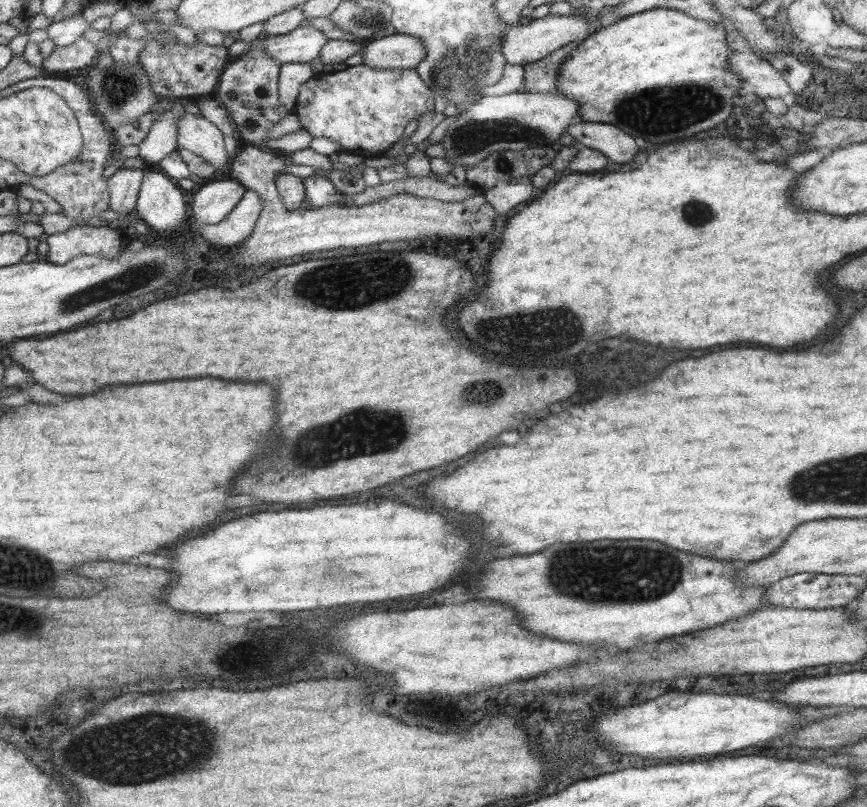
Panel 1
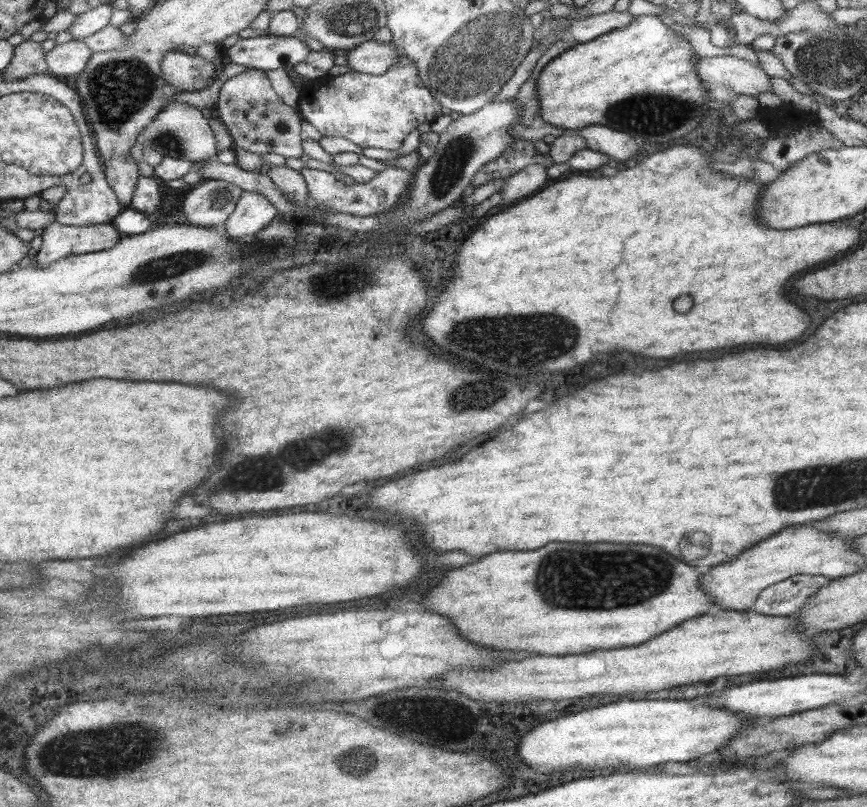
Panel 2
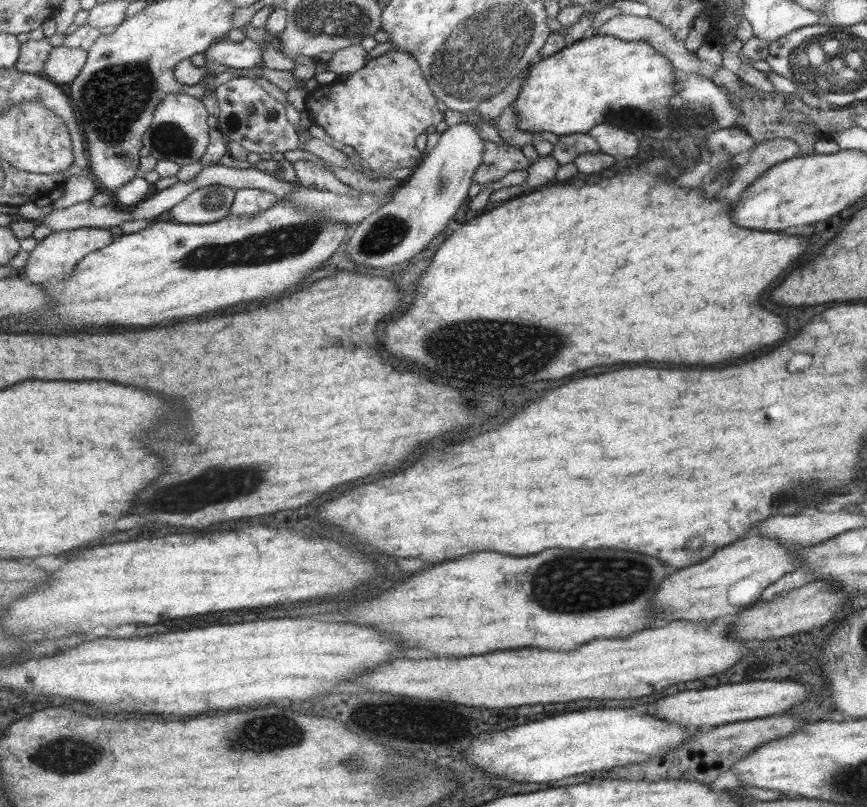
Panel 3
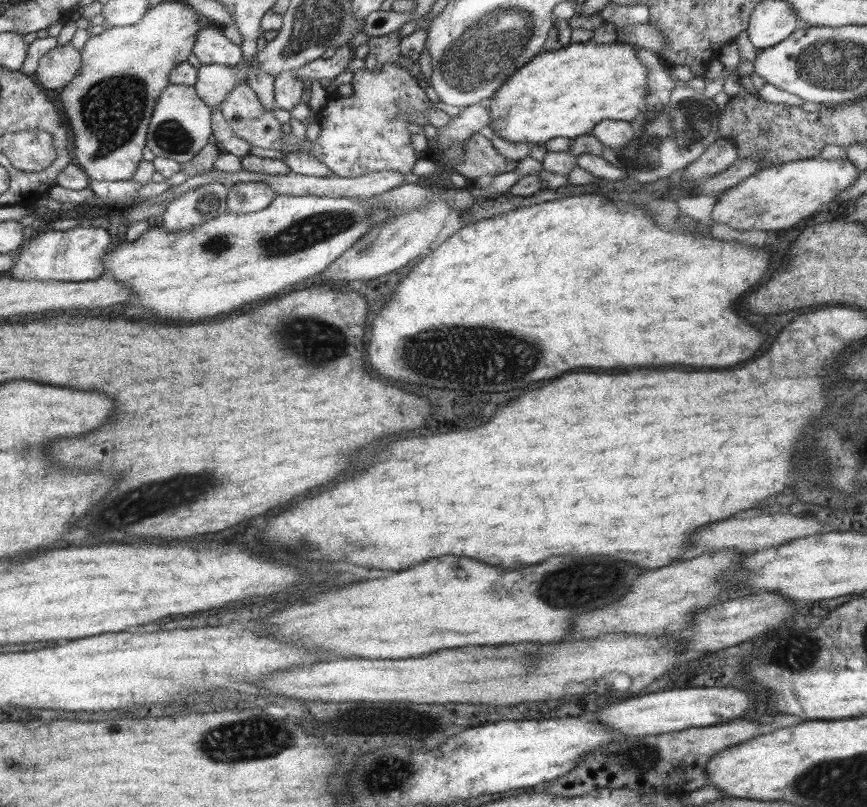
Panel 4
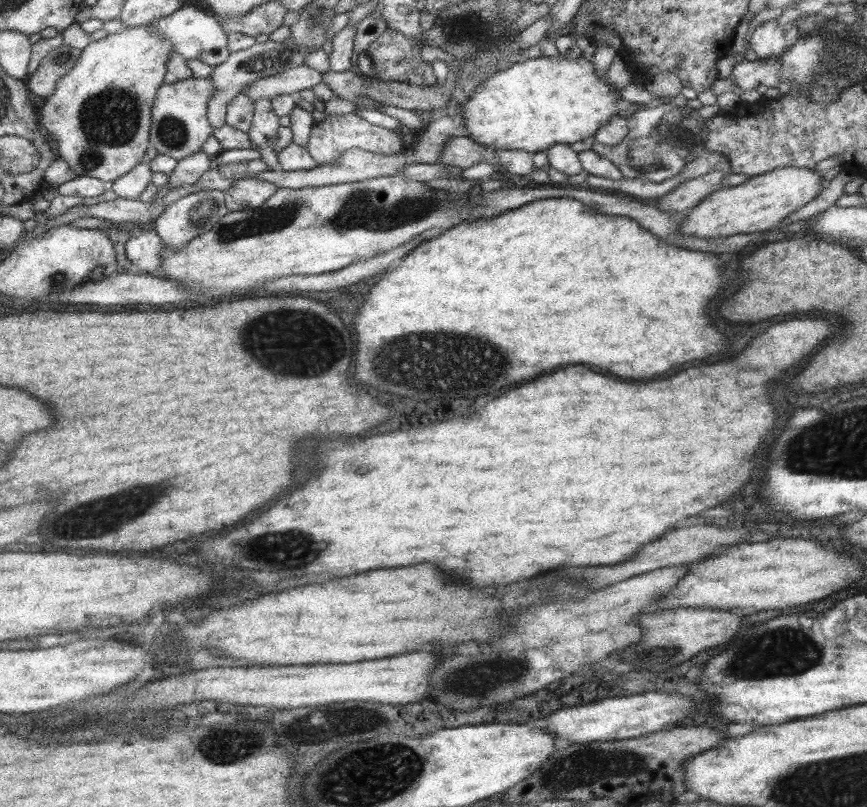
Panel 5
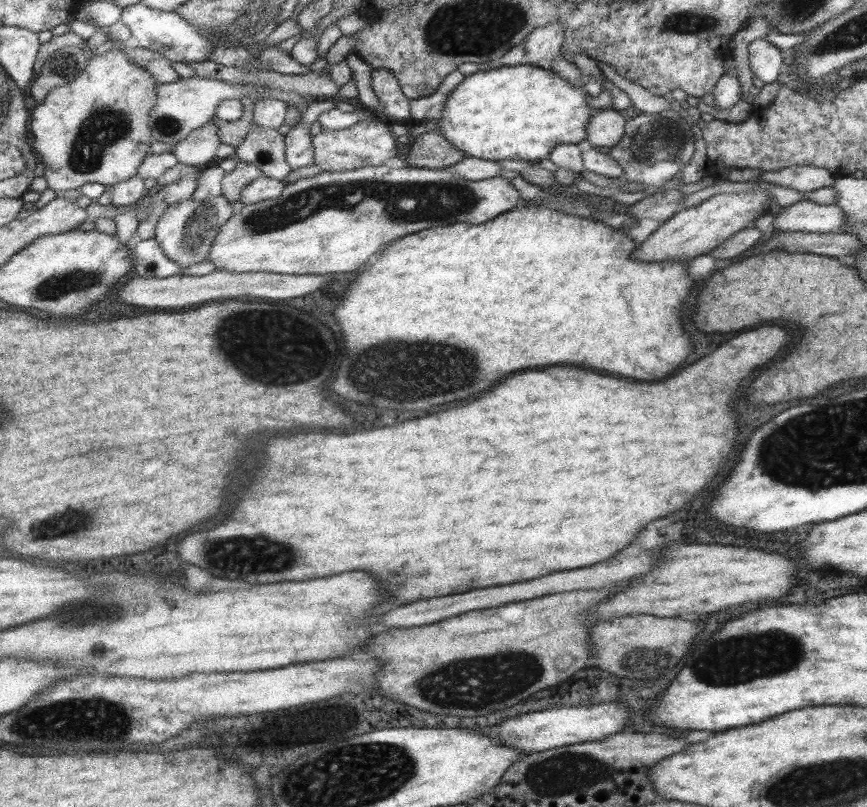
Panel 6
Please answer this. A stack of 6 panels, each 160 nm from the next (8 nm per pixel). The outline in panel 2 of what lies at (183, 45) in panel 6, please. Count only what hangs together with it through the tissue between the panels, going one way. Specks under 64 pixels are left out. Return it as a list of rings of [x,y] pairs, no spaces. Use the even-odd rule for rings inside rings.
[[[261,34],[259,37],[241,38],[226,53],[232,64],[261,71],[287,70],[308,58],[305,43],[292,36]]]

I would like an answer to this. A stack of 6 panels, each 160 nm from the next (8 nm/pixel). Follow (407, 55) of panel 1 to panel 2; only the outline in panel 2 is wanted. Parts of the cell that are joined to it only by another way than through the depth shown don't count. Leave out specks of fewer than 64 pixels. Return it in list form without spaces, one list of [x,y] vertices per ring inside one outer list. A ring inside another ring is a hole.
[[[374,40],[359,43],[342,54],[350,71],[371,75],[385,74],[387,68],[393,62],[399,62],[399,58],[401,58],[401,54],[394,50],[390,42],[381,44]]]

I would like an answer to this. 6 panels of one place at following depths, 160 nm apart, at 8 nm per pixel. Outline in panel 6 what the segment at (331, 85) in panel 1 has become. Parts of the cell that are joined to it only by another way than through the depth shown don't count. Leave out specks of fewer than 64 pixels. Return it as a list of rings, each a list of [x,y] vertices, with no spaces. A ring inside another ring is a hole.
[[[359,120],[343,130],[321,127],[319,133],[311,137],[311,144],[314,148],[314,165],[325,172],[343,172],[363,166],[381,165],[387,158],[396,158],[397,152],[387,126],[371,124],[368,120]]]

